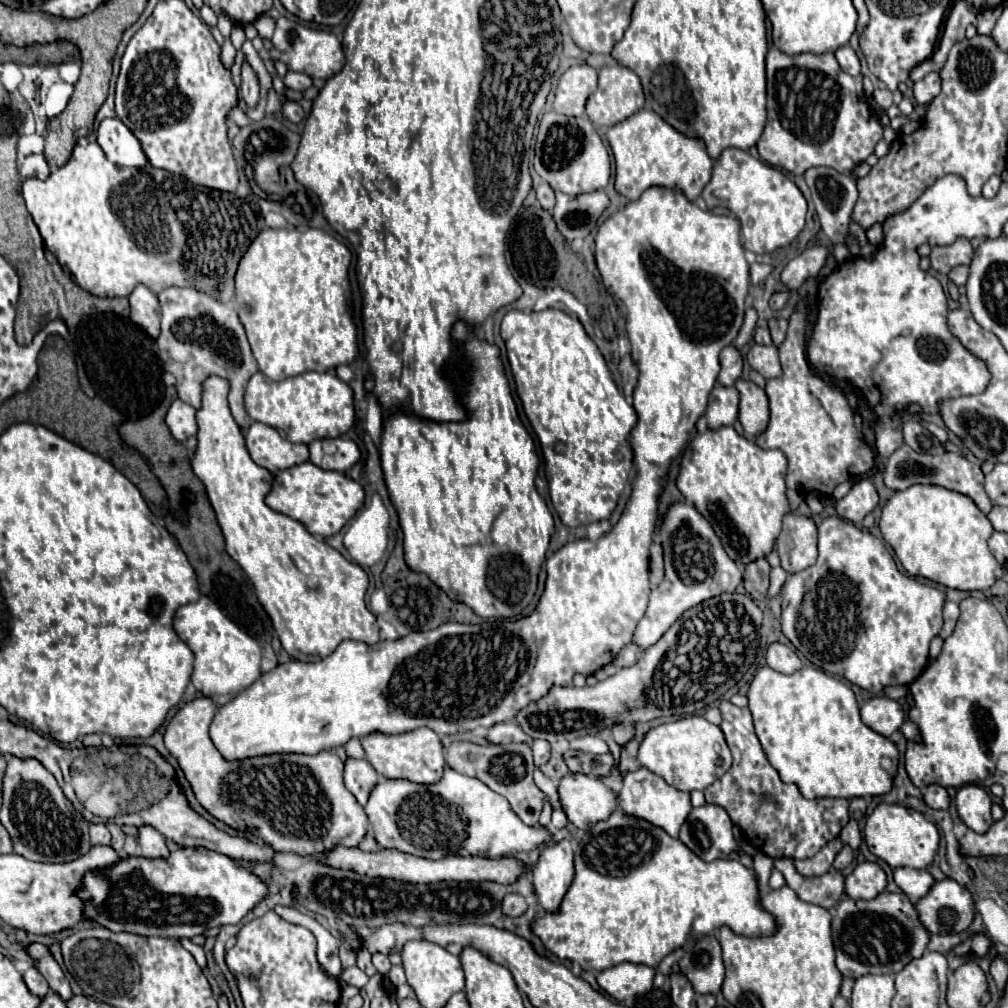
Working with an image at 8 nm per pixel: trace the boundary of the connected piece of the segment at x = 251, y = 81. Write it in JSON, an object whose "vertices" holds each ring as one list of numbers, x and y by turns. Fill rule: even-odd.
{"vertices":[[243,62,241,66,241,96,247,106,255,106,259,100,259,80,249,62]]}

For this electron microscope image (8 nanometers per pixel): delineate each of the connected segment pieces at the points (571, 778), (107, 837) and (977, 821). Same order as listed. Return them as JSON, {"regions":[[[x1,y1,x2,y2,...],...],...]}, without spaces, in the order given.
{"regions":[[[565,774,557,792,569,822,583,830,589,830,593,824,605,820,617,808,613,790,587,774]],[[103,822,101,824,91,824,89,834,91,834,91,844,109,844,111,842,111,834,109,834,109,830]],[[969,784,959,788,955,796,955,806,961,822,977,834,985,834,987,828,993,824,991,798,981,786]]]}

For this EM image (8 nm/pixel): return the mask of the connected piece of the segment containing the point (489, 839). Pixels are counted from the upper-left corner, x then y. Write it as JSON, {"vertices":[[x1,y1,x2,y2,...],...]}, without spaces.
{"vertices":[[445,768,443,778,435,784,415,784,379,776,365,804,365,812,373,826,375,840,383,848,429,860,441,860,445,856,511,856,515,852,533,850,551,838,551,832,543,826,525,826,501,794,487,788,481,780,451,768]]}

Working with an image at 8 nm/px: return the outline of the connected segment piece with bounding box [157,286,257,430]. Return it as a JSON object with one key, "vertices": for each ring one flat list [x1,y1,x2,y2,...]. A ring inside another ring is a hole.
{"vertices":[[191,286,165,288,163,292,157,294,157,298,163,310,161,334,157,338,159,358,163,360,165,370,177,378,175,388,179,398,189,406,199,408,201,382,211,374,223,376,231,382,229,408,233,412,233,418,243,430,247,430,251,420,245,412,243,394,245,394,247,380,257,372,257,362,251,354,249,342,245,338,245,330,243,330,243,324,239,322,237,312]]}

